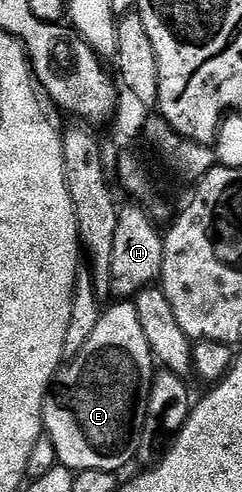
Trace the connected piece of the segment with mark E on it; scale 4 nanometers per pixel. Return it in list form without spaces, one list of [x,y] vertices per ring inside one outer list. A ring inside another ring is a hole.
[[[121,299],[102,312],[95,331],[76,358],[70,360],[58,372],[51,392],[45,398],[43,429],[54,444],[57,459],[66,469],[80,471],[107,471],[116,474],[117,469],[137,461],[137,448],[145,426],[147,403],[151,395],[151,383],[155,376],[153,352],[143,335],[139,315],[132,300]]]

